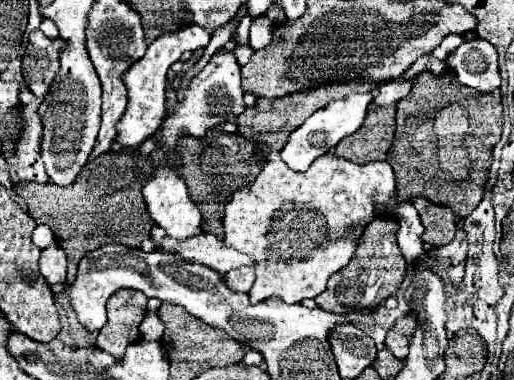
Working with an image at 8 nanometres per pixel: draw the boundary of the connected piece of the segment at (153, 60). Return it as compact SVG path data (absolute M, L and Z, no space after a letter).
M189 25L187 29L177 29L173 33L165 33L161 37L157 37L149 47L143 59L139 59L135 65L131 65L131 69L127 69L127 73L123 75L123 81L127 85L129 91L129 103L127 109L117 125L117 143L129 147L129 149L137 149L145 139L153 137L165 119L165 87L167 87L167 69L179 61L179 57L185 51L195 51L199 47L207 47L207 41L203 41L203 27L195 27Z

